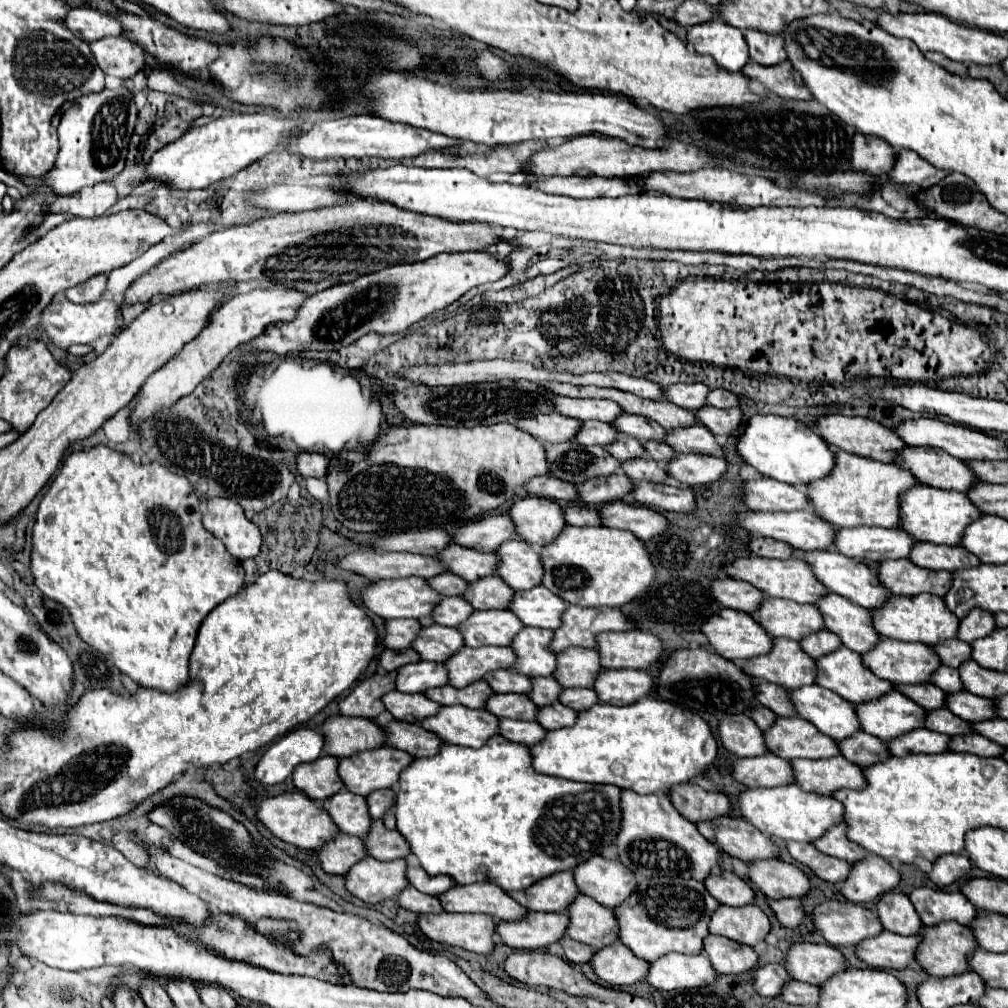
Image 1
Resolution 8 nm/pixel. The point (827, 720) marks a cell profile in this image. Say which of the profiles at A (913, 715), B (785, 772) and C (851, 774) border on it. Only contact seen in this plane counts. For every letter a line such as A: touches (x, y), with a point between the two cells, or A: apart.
A: touches (856, 716)
B: apart
C: apart

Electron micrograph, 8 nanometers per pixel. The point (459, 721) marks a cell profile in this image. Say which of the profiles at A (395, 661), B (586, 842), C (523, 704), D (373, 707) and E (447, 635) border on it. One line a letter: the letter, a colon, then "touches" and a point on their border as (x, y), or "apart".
A: apart
B: touches (471, 747)
C: touches (490, 713)
D: apart
E: apart

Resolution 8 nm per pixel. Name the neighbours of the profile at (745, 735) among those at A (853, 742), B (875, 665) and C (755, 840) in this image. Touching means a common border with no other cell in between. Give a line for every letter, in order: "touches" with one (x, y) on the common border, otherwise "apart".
A: apart
B: apart
C: apart

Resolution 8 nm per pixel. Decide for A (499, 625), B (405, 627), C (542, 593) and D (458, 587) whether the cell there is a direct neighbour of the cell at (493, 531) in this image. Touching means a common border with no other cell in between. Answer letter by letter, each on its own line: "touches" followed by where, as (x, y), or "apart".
A: apart
B: apart
C: apart
D: apart

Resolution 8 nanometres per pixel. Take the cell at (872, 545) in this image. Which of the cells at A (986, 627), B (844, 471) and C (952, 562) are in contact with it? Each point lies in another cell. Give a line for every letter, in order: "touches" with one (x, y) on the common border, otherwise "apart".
A: apart
B: touches (867, 525)
C: touches (910, 550)

